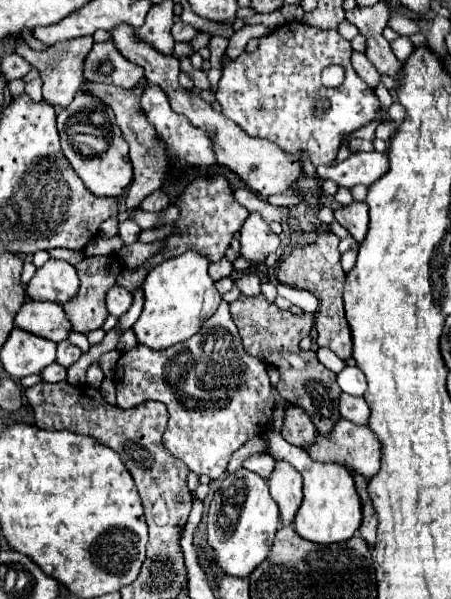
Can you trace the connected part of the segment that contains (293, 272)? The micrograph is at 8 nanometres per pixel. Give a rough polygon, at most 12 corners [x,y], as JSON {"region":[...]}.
{"region":[[340,239],[294,249],[278,281],[318,297],[318,347],[352,355]]}

